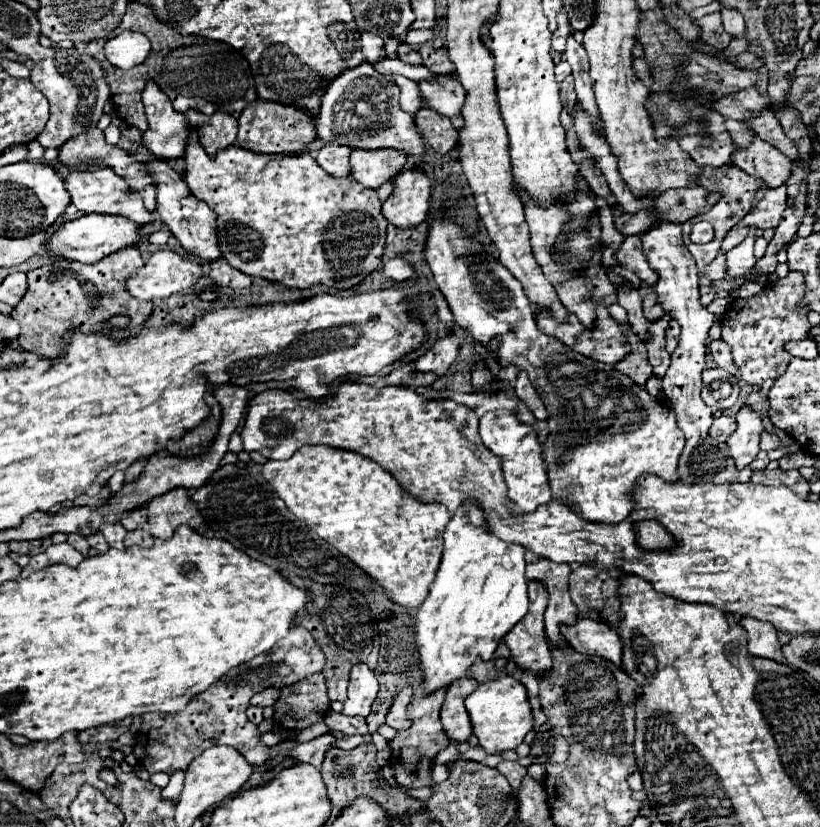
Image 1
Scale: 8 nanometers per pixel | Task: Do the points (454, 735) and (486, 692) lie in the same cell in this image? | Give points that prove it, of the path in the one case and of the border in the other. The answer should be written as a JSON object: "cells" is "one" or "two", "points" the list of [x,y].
{"cells":"two","points":[[472,733],[471,720],[469,719],[464,702],[465,699],[471,693],[473,693],[473,691],[475,691],[475,689],[480,684]]}

